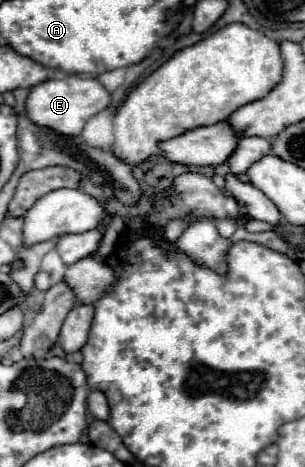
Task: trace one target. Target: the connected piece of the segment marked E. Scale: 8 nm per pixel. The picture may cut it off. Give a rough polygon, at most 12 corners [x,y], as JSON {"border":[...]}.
{"border":[[65,76],[29,90],[33,124],[79,136],[109,106],[97,78]]}

